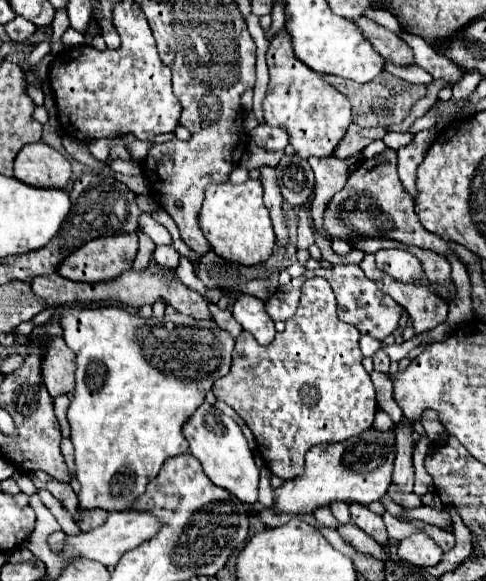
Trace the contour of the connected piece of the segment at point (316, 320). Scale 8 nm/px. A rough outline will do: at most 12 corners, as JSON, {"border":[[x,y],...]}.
{"border":[[327,279],[211,389],[285,481],[373,425],[361,335]]}

